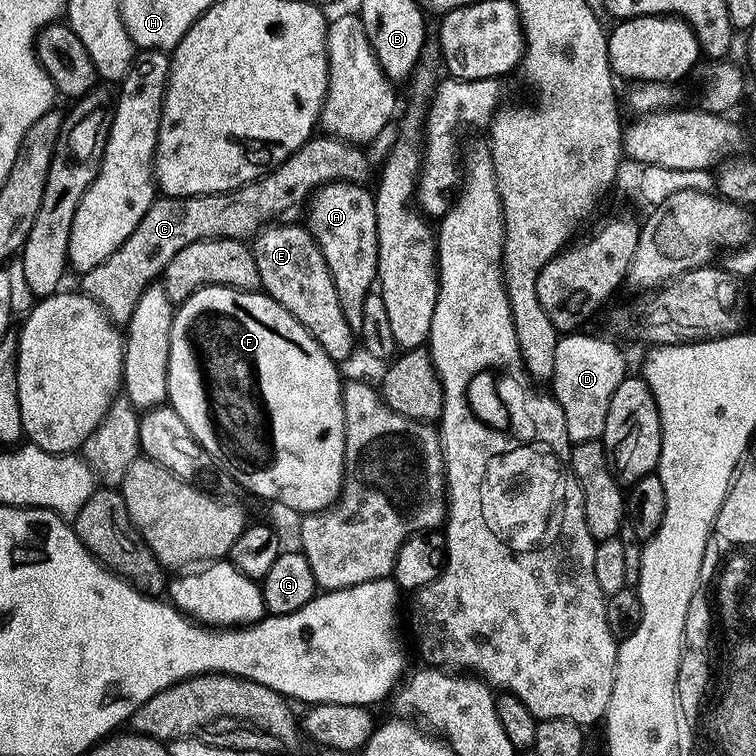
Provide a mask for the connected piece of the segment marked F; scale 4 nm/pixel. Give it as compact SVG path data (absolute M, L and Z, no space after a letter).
M207 284L190 298L179 301L172 317L170 330L170 358L168 359L167 403L176 411L178 418L186 422L190 434L205 448L217 465L221 464L242 487L264 500L285 504L299 514L323 512L332 507L340 496L340 486L344 483L344 384L340 380L337 361L330 359L326 350L312 337L272 296L263 290L243 292L240 288L223 288L220 284Z

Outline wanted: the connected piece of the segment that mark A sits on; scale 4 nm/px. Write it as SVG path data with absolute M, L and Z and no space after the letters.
M343 180L323 184L310 197L310 207L307 209L308 221L306 221L308 231L322 250L322 258L326 258L326 266L338 290L338 302L342 302L342 314L346 314L346 322L350 322L350 330L357 334L362 330L362 305L365 304L368 293L373 291L378 280L376 198L364 187L363 183Z

